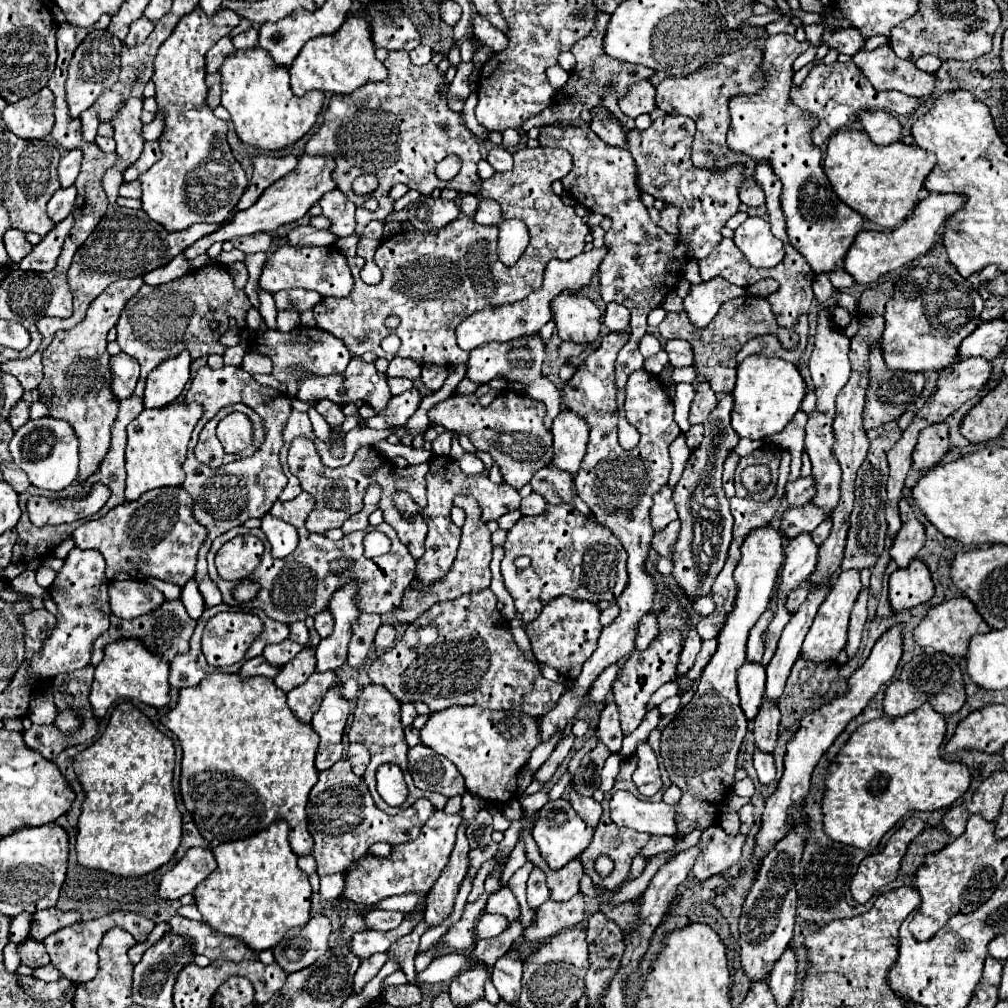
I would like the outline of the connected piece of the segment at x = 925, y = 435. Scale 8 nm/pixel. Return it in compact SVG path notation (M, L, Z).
M938 423L938 425L926 427L918 437L918 445L912 453L912 469L916 471L930 469L948 453L948 449L950 449L948 425Z

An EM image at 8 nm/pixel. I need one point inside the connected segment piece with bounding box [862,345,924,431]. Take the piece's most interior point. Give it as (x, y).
(890, 394)

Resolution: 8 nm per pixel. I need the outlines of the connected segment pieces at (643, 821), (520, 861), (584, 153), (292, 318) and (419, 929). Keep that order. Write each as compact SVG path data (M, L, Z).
M616 791L612 795L610 817L618 827L630 827L650 835L676 835L676 805L642 801L628 791Z
M520 839L520 841L516 843L514 851L512 851L510 857L508 857L508 863L506 863L506 867L504 867L504 875L502 875L500 881L506 885L508 879L514 875L514 871L520 869L524 863L526 863L526 857L524 857L524 851L522 851L522 839Z
M548 125L540 131L540 145L552 149L564 149L572 155L574 169L570 175L562 177L564 191L570 193L576 203L584 205L588 211L600 213L612 219L612 229L604 237L604 247L608 249L606 257L598 267L600 275L600 293L604 301L616 301L632 313L630 319L630 339L620 349L616 359L616 397L618 397L618 437L624 449L634 449L640 441L640 433L630 427L624 417L624 385L632 371L642 369L644 357L638 351L638 341L646 333L646 317L652 309L660 307L662 299L674 289L676 279L682 275L682 267L688 261L684 241L676 235L662 231L650 221L648 209L640 199L638 187L638 169L632 155L626 149L604 143L592 129L576 127L556 127Z
M278 311L278 317L276 317L276 329L278 331L286 333L298 325L300 325L300 315L296 311Z
M426 921L418 923L414 927L414 931L402 939L398 939L394 943L394 947L388 949L388 961L394 961L396 965L400 965L400 969L406 973L408 981L410 983L416 983L418 981L418 971L414 967L414 957L418 953L418 943L420 943L420 937L428 931L426 927Z

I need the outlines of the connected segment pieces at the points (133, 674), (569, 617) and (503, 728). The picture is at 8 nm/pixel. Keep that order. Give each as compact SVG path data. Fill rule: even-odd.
M120 639L116 643L110 643L104 649L102 663L96 667L94 681L92 681L90 695L88 695L94 717L102 719L106 715L106 711L118 699L138 699L150 707L168 705L170 703L168 673L170 673L170 665L164 659L154 657L150 651L146 651L146 647L142 643L138 643L134 639Z
M558 597L546 603L538 619L524 623L524 629L530 637L532 651L536 661L554 667L564 679L576 679L582 671L584 661L594 653L602 625L598 621L600 609L594 603L578 601L570 597Z
M450 707L440 713L432 713L428 723L420 729L420 741L432 747L436 753L448 757L466 779L466 789L478 795L488 805L504 805L518 793L518 771L530 757L530 751L540 743L538 721L534 717L514 711L488 711L480 707Z

